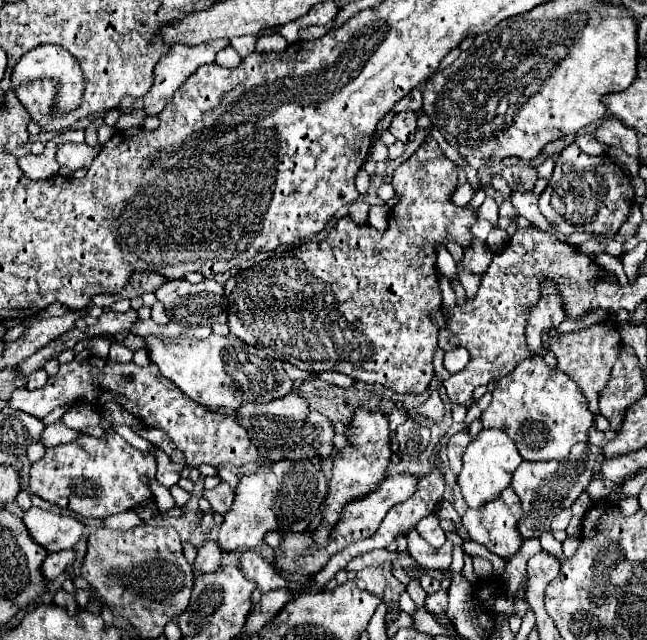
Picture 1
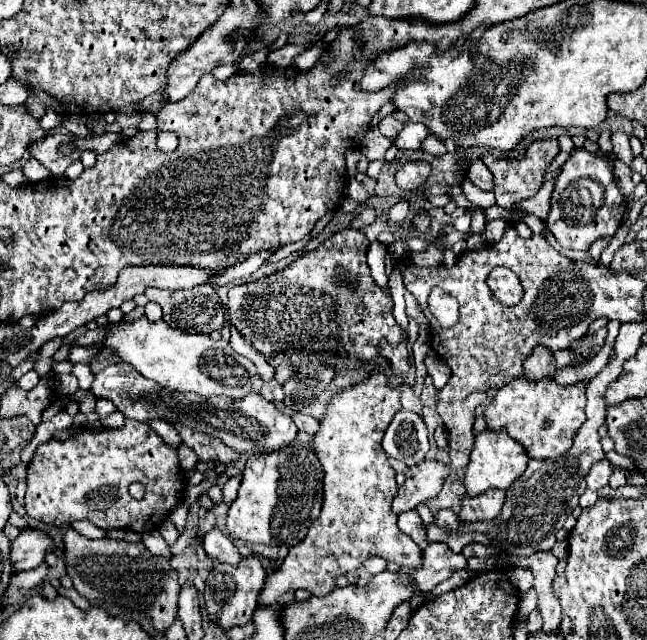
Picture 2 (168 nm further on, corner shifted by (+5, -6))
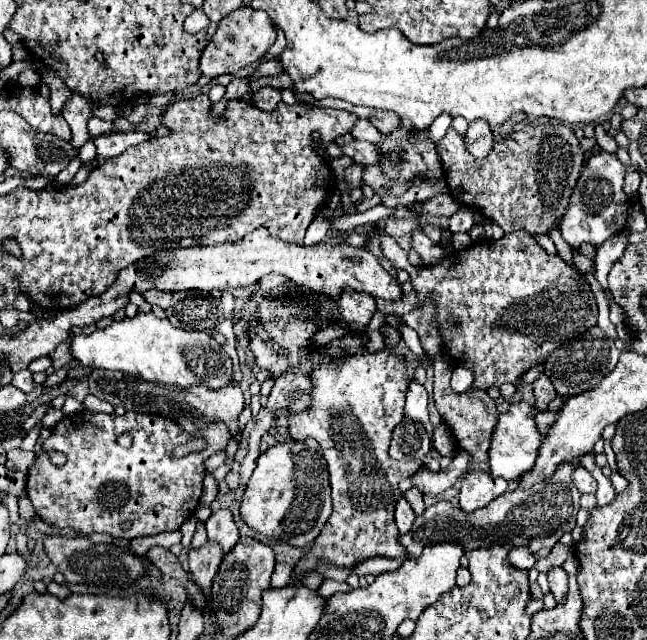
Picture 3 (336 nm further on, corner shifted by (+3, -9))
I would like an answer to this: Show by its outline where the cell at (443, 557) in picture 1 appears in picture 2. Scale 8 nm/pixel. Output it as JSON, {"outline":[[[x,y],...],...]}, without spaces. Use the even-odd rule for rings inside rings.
{"outline":[[[377,369],[365,381],[331,395],[321,427],[311,441],[325,471],[323,509],[307,537],[289,549],[283,567],[267,577],[259,599],[261,605],[291,605],[297,589],[305,589],[317,597],[327,595],[335,587],[335,577],[359,569],[365,559],[375,555],[399,567],[417,569],[421,565],[421,549],[411,537],[399,531],[397,515],[391,511],[397,483],[395,471],[381,447],[383,433],[399,409],[401,391],[391,389],[385,373]]]}

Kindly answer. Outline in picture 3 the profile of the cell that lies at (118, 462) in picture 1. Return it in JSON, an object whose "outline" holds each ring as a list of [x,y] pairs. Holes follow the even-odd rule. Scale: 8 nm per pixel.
{"outline":[[[89,410],[65,416],[53,428],[53,434],[43,442],[43,454],[37,456],[37,460],[27,472],[27,498],[31,500],[35,514],[43,522],[59,528],[71,526],[81,530],[83,534],[103,532],[115,538],[133,540],[137,536],[151,536],[167,530],[177,530],[185,518],[195,514],[197,502],[201,498],[205,476],[203,460],[215,454],[217,450],[227,448],[227,428],[223,428],[223,424],[209,424],[199,434],[205,440],[205,448],[177,458],[175,448],[179,444],[187,444],[193,436],[183,432],[183,428],[179,428],[173,420],[163,420],[161,416],[139,416],[135,412],[125,412],[123,416],[93,414]],[[123,432],[135,436],[135,444],[127,450],[117,444],[117,436]],[[51,450],[63,452],[67,456],[67,462],[63,466],[55,466],[49,460]],[[125,522],[131,522],[129,530],[123,530]]]}

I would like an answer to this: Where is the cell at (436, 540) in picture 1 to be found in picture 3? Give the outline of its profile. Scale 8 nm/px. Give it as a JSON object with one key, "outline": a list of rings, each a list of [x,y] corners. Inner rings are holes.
{"outline":[[[401,496],[399,498],[399,504],[395,508],[395,524],[399,528],[399,534],[407,534],[411,530],[413,522],[415,522],[415,512],[407,504],[407,500]]]}

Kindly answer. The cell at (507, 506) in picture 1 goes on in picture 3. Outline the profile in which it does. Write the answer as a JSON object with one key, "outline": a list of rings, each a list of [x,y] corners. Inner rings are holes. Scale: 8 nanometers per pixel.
{"outline":[[[471,470],[463,480],[459,506],[463,512],[475,512],[477,508],[487,506],[493,498],[501,496],[507,488],[509,484],[503,478],[493,478],[483,470]]]}

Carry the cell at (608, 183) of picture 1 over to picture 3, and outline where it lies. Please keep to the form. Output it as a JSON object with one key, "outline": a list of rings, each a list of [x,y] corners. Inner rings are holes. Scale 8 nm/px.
{"outline":[[[599,152],[597,156],[591,156],[571,192],[569,206],[559,222],[559,232],[563,240],[571,248],[579,248],[581,244],[593,244],[601,246],[605,240],[615,236],[625,228],[627,212],[629,212],[629,200],[623,192],[623,178],[625,178],[625,166],[619,162],[615,154]]]}

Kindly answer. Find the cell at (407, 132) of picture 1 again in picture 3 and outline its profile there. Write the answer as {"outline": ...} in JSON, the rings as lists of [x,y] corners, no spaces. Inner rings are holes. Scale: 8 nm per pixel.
{"outline":[[[375,110],[375,112],[373,112],[373,116],[371,116],[371,124],[373,124],[379,132],[389,134],[389,132],[393,132],[393,130],[397,130],[397,128],[399,128],[401,118],[399,118],[399,116],[395,116],[395,112]]]}

